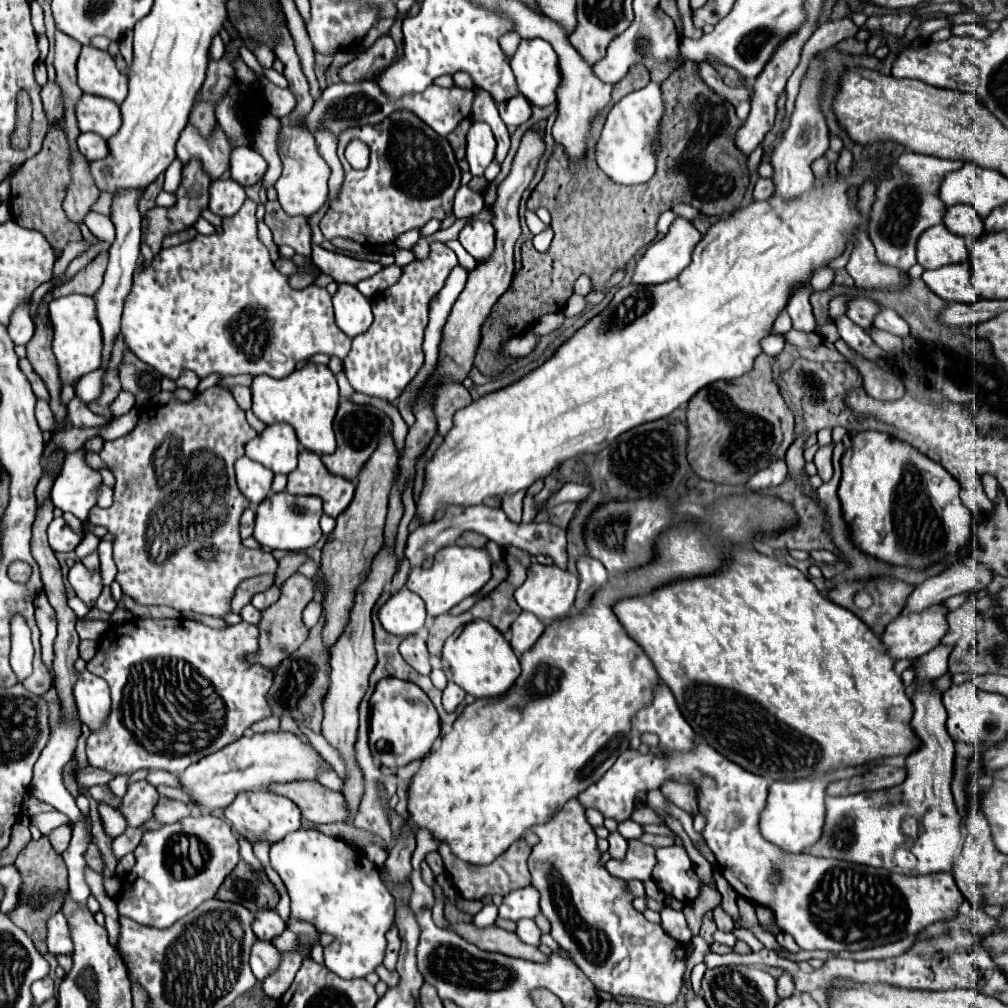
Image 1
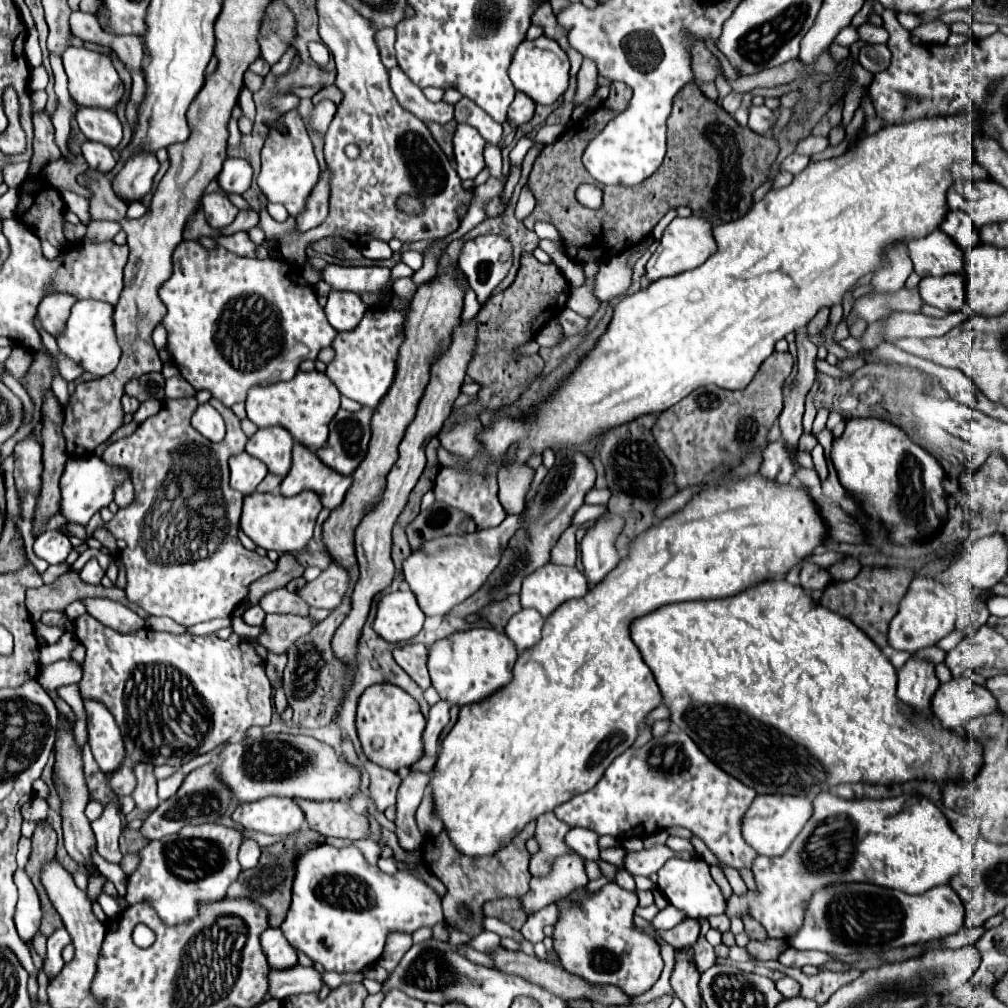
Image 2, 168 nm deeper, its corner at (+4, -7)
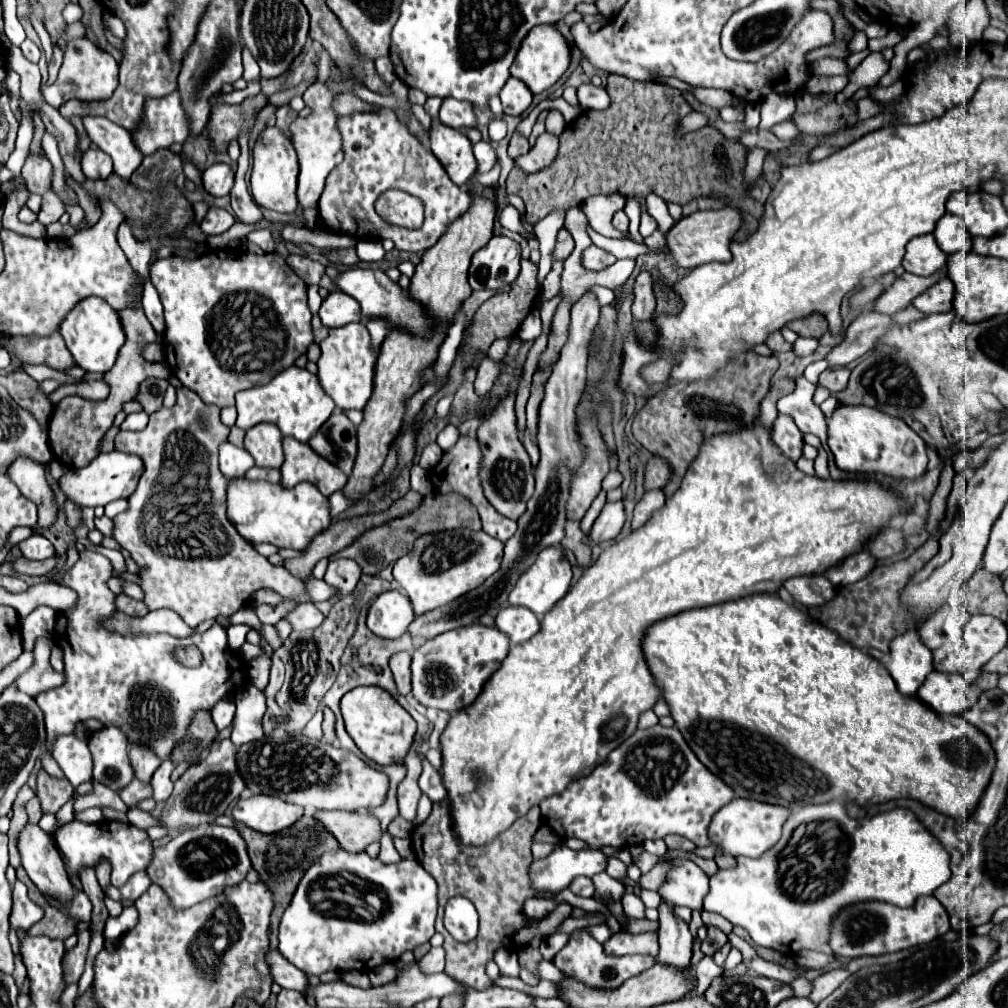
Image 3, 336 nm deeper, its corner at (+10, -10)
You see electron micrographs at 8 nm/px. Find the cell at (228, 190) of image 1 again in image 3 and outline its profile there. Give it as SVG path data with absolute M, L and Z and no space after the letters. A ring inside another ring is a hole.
M210 208L208 210L208 214L204 216L204 220L202 220L202 224L200 224L200 228L202 228L202 232L206 232L206 234L222 234L222 232L226 232L232 224L234 224L236 220L234 220L234 216L228 212L228 210L224 210L224 208Z

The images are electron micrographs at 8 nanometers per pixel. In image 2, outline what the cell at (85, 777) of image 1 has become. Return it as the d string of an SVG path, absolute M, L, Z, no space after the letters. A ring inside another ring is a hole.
M122 765L116 773L112 773L110 785L112 785L112 789L114 789L114 793L116 793L118 797L120 797L120 795L132 795L132 791L134 791L134 787L136 787L136 779L134 779L132 767Z

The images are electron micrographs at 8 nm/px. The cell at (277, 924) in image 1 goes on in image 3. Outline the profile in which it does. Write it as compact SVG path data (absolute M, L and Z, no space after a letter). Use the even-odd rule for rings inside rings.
M268 950L266 952L266 962L270 968L270 976L276 984L288 990L298 990L302 992L304 986L308 984L308 978L302 970L298 970L294 964L290 964L278 950Z

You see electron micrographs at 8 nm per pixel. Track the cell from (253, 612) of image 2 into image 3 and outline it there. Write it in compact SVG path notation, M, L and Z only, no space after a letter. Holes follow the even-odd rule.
M284 602L284 604L280 604L280 606L262 604L262 606L254 606L254 610L256 610L256 616L260 618L262 624L276 624L276 622L286 614L286 610L290 610L290 608L294 608L294 606L296 606L294 602Z

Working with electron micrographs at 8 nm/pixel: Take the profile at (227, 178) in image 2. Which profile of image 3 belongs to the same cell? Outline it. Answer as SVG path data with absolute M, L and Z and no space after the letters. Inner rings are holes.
M212 164L202 174L204 190L212 196L226 196L234 186L234 170L228 164Z

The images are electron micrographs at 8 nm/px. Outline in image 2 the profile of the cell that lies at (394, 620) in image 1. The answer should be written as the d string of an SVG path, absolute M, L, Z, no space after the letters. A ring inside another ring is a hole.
M400 589L380 599L374 631L390 643L408 641L420 633L424 617L414 593L410 589Z

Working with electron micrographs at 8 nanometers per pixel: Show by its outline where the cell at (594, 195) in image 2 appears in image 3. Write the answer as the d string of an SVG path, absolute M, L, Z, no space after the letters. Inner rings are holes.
M618 193L608 196L595 195L588 198L580 208L586 214L592 230L608 238L622 238L624 234L614 230L612 218L616 212L624 208L625 203L626 199Z

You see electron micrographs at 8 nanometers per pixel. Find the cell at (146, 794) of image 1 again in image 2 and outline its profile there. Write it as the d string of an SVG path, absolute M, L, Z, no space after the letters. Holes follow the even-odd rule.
M136 763L134 765L134 773L138 779L138 785L132 793L136 807L142 811L148 809L156 809L158 807L158 795L156 795L156 777L154 777L154 767L150 767L150 763Z

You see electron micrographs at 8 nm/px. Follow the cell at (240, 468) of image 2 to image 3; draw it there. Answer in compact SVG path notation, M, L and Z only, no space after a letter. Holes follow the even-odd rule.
M230 442L220 446L220 470L228 480L244 478L252 466L254 458L244 448L236 448Z

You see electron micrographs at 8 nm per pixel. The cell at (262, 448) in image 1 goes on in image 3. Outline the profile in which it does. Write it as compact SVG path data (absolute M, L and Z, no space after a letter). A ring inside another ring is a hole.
M256 424L246 432L244 448L260 468L280 468L284 462L282 434L274 424Z

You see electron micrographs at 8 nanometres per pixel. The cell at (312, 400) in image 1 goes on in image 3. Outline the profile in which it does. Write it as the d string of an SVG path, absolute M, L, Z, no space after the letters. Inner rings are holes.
M292 366L284 370L284 374L272 378L272 382L236 394L236 408L238 408L238 420L236 420L238 428L248 430L260 422L272 422L280 428L284 436L308 442L318 432L318 428L330 418L336 404L324 392L324 388L320 388L318 376L310 374L306 368Z

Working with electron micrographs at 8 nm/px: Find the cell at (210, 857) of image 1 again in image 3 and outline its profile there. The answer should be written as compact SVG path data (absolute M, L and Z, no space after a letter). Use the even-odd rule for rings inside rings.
M204 824L194 830L184 830L168 844L154 848L146 874L150 876L152 884L164 890L176 910L184 910L222 894L228 886L240 884L250 868L252 864L246 852L246 844L236 828Z

